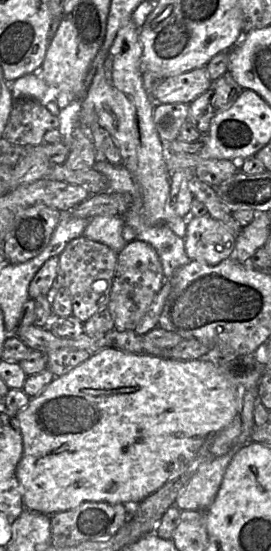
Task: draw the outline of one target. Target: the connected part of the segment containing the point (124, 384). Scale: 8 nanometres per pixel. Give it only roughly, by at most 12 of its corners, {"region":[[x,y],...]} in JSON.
{"region":[[107,348],[16,415],[24,509],[138,504],[238,414],[216,361]]}

